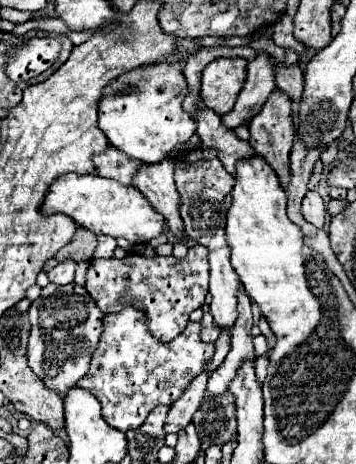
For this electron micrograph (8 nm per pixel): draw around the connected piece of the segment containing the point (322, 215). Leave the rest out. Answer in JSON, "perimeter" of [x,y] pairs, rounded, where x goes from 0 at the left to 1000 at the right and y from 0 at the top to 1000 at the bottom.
{"perimeter":[[[885,409],[857,418],[857,427],[851,427],[851,444],[846,444],[846,457],[851,457],[857,474],[874,478],[879,487],[890,487],[890,491],[907,491],[907,487],[913,487],[919,448],[913,448],[907,427],[902,427]]]}

